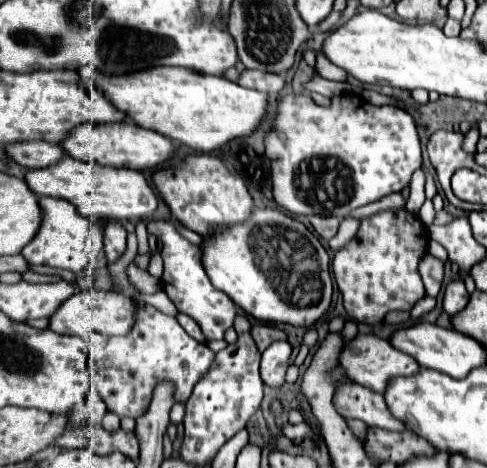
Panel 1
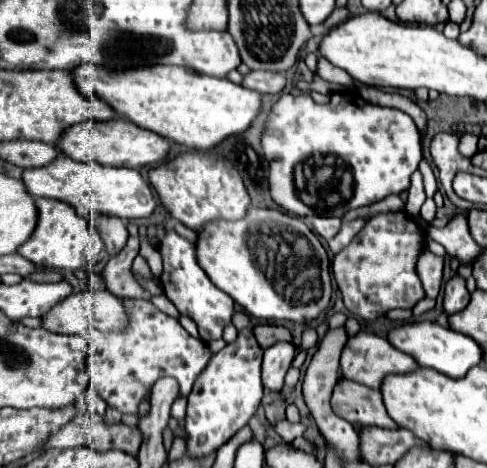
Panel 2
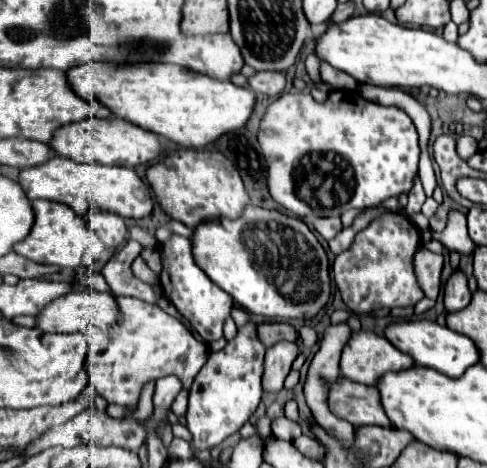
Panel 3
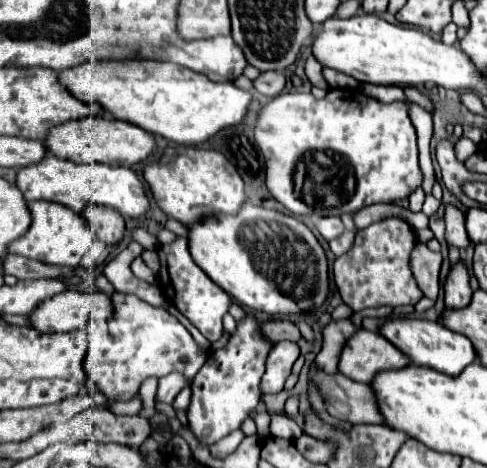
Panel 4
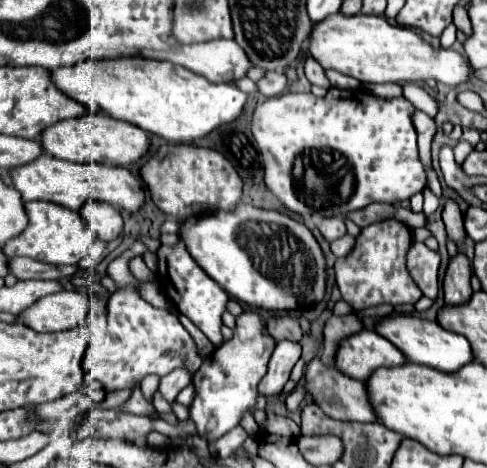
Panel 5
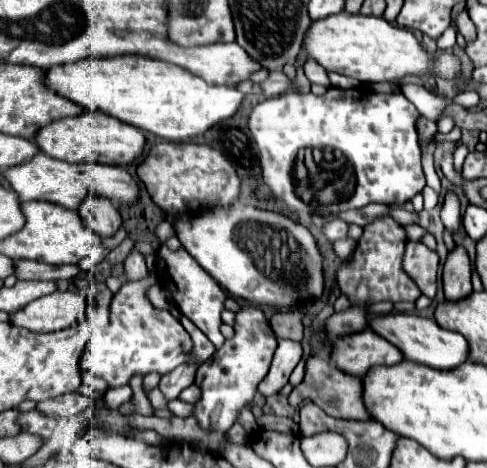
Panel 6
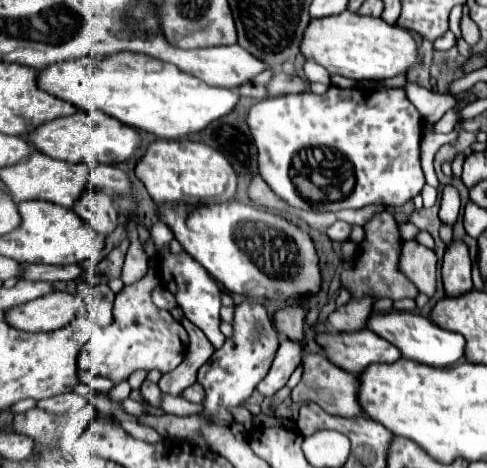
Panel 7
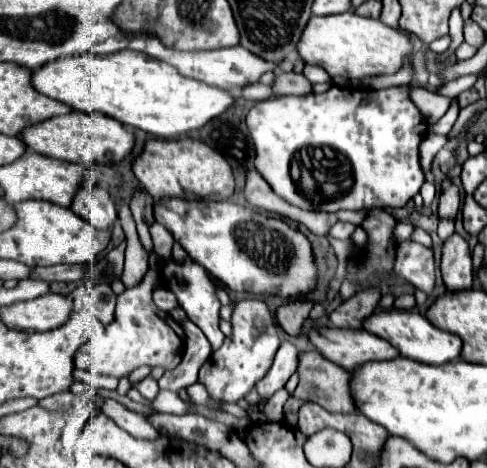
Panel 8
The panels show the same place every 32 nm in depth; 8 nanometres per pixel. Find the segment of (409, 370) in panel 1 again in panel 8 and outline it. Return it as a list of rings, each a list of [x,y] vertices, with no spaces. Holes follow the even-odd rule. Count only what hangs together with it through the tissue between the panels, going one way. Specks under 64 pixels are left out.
[[[312,330],[310,342],[320,350],[322,356],[348,372],[354,372],[366,362],[392,360],[400,356],[398,350],[386,340],[366,330]]]

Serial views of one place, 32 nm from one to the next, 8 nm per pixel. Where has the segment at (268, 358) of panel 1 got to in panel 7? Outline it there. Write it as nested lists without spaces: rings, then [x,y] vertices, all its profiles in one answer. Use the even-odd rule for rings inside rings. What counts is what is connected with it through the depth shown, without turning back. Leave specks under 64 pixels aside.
[[[282,340],[278,350],[276,350],[270,372],[258,384],[256,390],[262,396],[274,396],[282,386],[286,386],[290,374],[296,370],[300,360],[302,360],[302,346],[298,342],[292,342],[292,340]]]

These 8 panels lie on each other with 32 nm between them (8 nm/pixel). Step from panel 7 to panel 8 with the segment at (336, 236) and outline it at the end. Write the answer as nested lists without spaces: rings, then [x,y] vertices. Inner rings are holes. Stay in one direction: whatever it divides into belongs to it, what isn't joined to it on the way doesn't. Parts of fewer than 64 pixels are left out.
[[[336,222],[332,228],[330,228],[330,236],[332,238],[338,238],[338,240],[348,240],[350,238],[350,234],[354,232],[354,224],[348,224],[348,222]]]

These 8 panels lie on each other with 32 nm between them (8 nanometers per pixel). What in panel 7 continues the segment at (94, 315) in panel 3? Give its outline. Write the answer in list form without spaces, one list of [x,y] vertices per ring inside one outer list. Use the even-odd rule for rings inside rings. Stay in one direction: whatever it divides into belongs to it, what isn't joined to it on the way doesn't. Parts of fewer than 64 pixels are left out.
[[[52,292],[6,312],[6,322],[28,332],[52,332],[68,326],[84,310],[78,294]]]

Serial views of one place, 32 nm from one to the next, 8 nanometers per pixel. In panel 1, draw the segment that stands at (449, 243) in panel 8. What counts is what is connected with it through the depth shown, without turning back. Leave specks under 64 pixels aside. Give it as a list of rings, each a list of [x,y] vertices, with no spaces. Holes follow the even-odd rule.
[[[454,280],[446,286],[446,294],[444,294],[444,312],[448,316],[454,316],[458,314],[460,310],[464,310],[464,306],[468,304],[470,296],[464,288],[464,282],[462,280]]]

